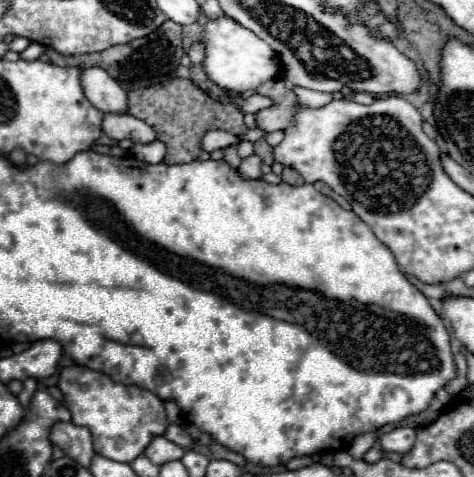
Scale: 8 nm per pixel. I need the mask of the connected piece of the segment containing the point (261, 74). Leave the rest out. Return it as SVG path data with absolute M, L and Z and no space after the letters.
M216 18L206 24L206 30L200 36L200 42L206 46L206 58L204 58L204 70L208 72L210 80L214 80L218 86L226 90L234 90L242 94L248 88L256 88L264 84L266 80L280 76L280 60L276 52L254 32L240 26L232 18Z

